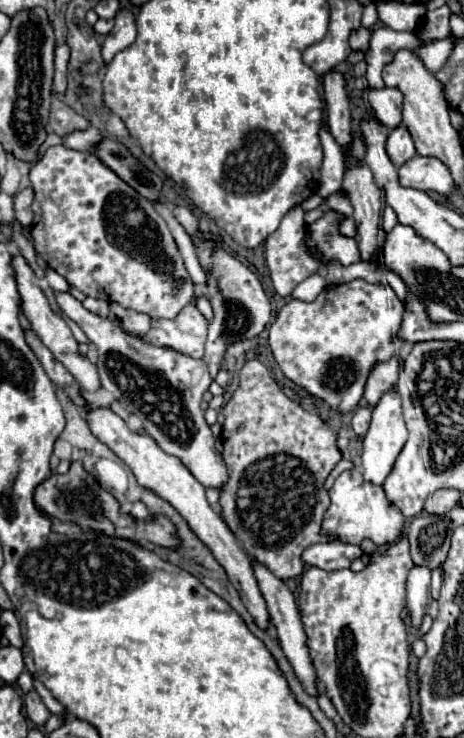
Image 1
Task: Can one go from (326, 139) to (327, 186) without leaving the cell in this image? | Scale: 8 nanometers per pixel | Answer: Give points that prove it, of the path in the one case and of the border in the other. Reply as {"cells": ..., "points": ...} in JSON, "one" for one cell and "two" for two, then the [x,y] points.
{"cells":"one","points":[[328,165]]}

